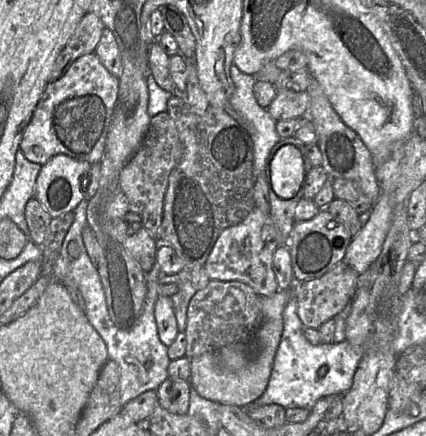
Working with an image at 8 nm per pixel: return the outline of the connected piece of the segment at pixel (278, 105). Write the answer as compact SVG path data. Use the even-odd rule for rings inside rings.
M277 90L275 98L266 109L276 121L279 121L304 117L309 104L307 90L301 92Z

